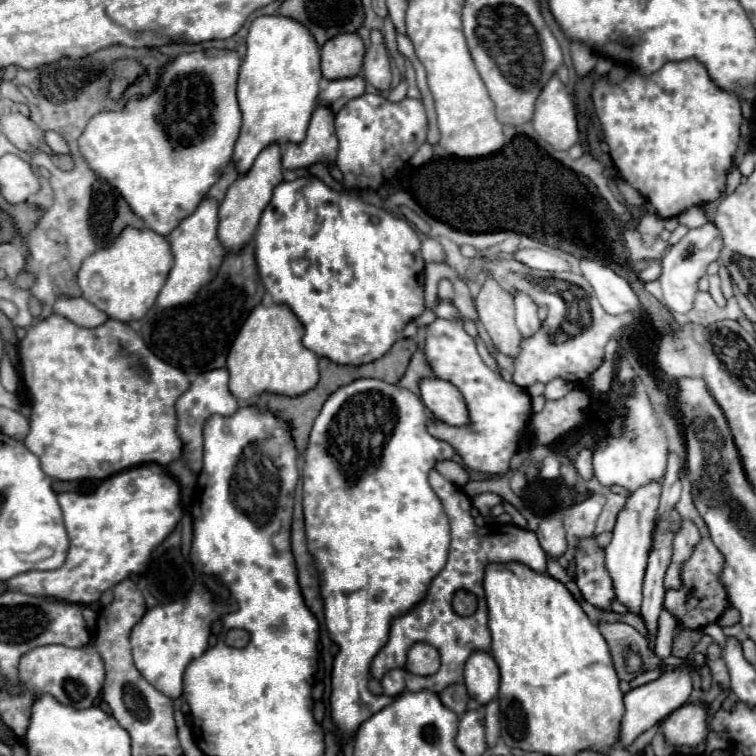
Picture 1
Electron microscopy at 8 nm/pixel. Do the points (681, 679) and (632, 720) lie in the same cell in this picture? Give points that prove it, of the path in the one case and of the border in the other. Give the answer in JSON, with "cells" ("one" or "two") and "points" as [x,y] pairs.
{"cells":"one","points":[[658,703]]}

